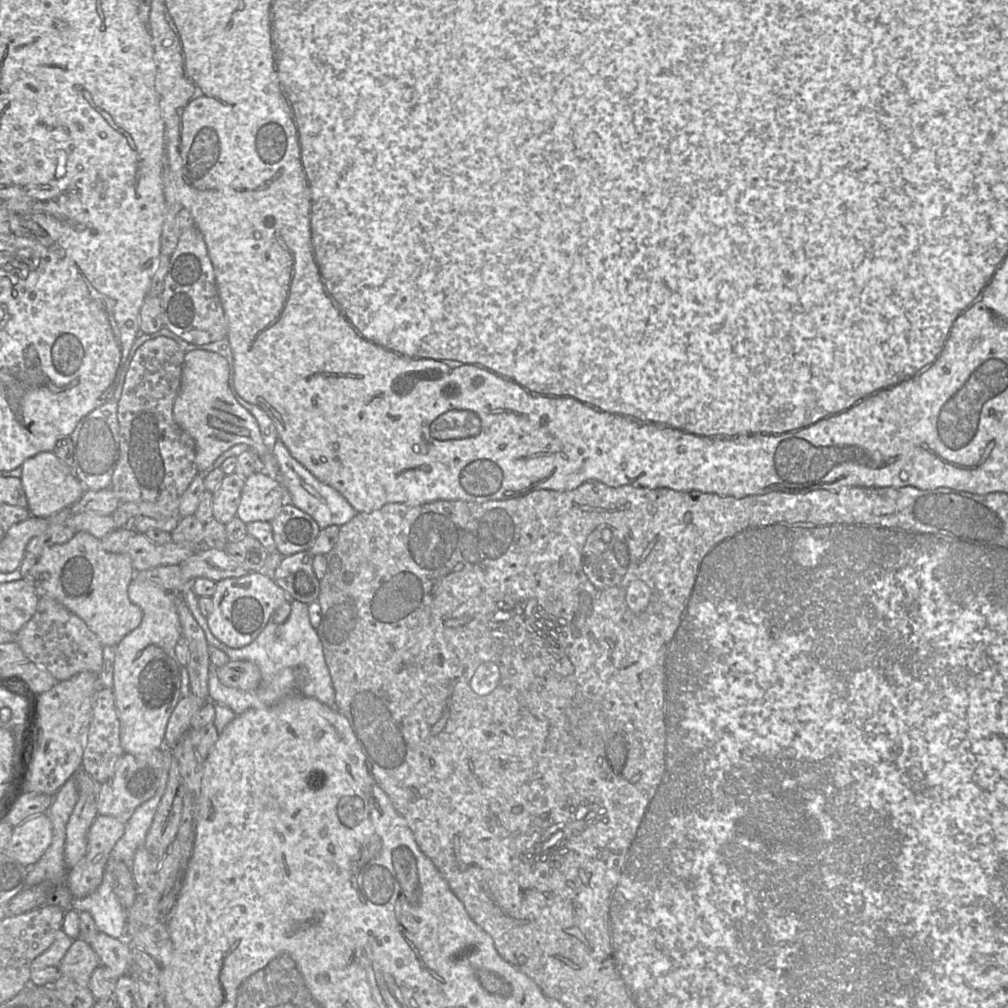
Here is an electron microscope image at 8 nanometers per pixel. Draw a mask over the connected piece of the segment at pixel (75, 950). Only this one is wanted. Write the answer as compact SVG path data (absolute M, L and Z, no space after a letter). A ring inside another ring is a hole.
M77 938L73 940L58 968L61 974L88 988L91 975L99 965L101 961L93 948L84 939Z

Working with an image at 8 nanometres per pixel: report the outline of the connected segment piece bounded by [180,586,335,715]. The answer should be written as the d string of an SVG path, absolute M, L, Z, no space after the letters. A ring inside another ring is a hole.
M189 586L180 592L180 596L186 602L196 622L203 629L209 646L224 652L230 661L246 660L253 662L261 673L261 683L256 690L242 691L223 685L216 674L216 668L210 663L208 672L208 699L210 701L228 707L235 715L242 714L250 709L270 707L293 695L315 698L324 705L334 707L335 692L324 659L321 641L309 620L307 604L295 600L289 601L291 611L283 623L276 624L269 621L253 642L243 648L235 649L224 645L212 635L207 625L207 617L203 616L199 610L198 597ZM295 668L305 669L303 680L294 678Z

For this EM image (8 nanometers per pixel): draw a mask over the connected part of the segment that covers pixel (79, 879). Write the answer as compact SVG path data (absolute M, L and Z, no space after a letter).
M98 815L89 827L85 855L67 870L65 886L73 898L82 898L101 884L110 853L125 832L125 823Z

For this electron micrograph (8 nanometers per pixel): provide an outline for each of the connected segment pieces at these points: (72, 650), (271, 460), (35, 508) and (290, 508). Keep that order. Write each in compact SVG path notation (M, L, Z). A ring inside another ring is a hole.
M44 594L32 618L16 633L27 659L48 671L58 681L89 671L99 674L103 666L103 644L86 623L58 601Z
M193 350L185 353L181 385L173 404L173 416L177 424L194 440L195 463L201 471L211 471L215 460L225 451L237 444L247 444L263 459L265 467L262 473L278 481L278 464L272 451L264 444L260 428L255 417L244 408L232 394L232 373L227 360L212 351Z
M40 452L28 458L21 465L21 469L20 480L27 498L27 509L34 517L48 518L63 509L72 507L86 490L69 466L53 452Z
M291 503L284 504L270 524L276 550L283 557L308 551L321 530L309 514Z

